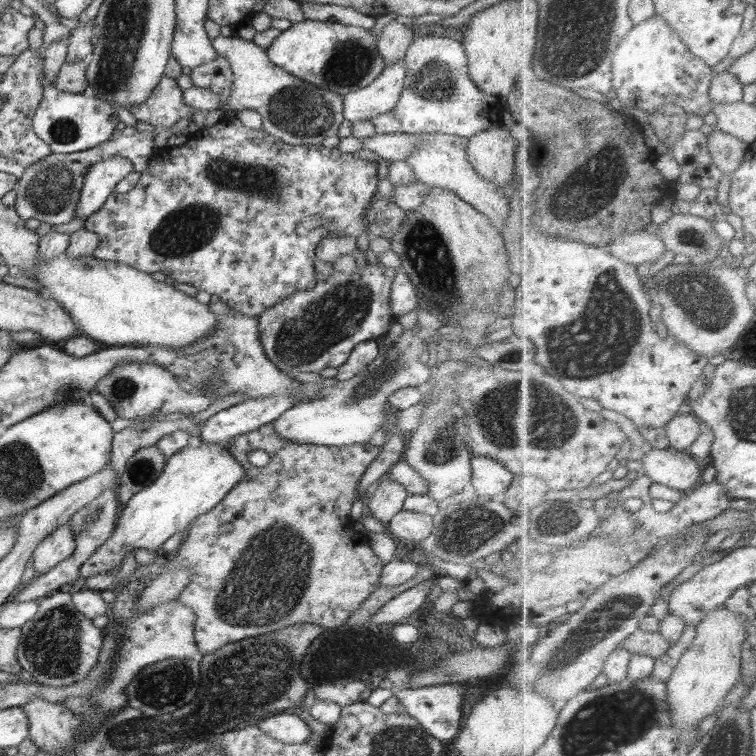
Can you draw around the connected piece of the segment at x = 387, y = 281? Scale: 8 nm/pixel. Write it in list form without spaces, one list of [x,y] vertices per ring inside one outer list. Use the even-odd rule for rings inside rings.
[[[367,261],[364,266],[356,265],[352,274],[336,269],[329,276],[316,273],[312,290],[296,291],[257,316],[264,354],[288,376],[343,365],[358,343],[386,336],[395,321],[390,293],[398,272]]]

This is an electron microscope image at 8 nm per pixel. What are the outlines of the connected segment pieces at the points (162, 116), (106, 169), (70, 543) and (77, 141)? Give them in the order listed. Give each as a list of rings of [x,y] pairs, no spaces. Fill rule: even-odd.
[[[162,75],[160,83],[152,90],[150,97],[139,106],[129,110],[139,121],[155,127],[170,126],[178,120],[194,114],[193,108],[184,103],[183,91],[175,79]]]
[[[120,155],[94,163],[84,177],[83,187],[76,204],[74,219],[86,217],[104,206],[104,201],[115,193],[116,185],[134,171],[134,164]]]
[[[70,523],[60,525],[54,532],[48,534],[33,552],[34,569],[36,574],[44,576],[48,570],[56,568],[60,562],[70,558],[76,548],[74,531]]]
[[[43,82],[43,98],[34,113],[32,126],[34,132],[56,154],[70,154],[76,151],[88,150],[110,140],[116,126],[120,122],[116,108],[109,102],[91,95],[90,92],[82,94],[69,94],[59,92],[50,82]]]

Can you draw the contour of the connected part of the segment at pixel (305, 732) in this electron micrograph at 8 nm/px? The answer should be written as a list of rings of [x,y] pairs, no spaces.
[[[279,713],[277,716],[262,718],[256,722],[258,728],[268,736],[284,744],[302,744],[312,736],[310,726],[296,714]]]

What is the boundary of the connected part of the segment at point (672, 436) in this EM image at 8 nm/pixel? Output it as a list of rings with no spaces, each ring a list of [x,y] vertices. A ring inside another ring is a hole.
[[[692,412],[676,414],[672,423],[669,423],[666,428],[671,447],[677,451],[689,452],[689,448],[692,448],[696,440],[702,436],[702,423],[703,419]]]

